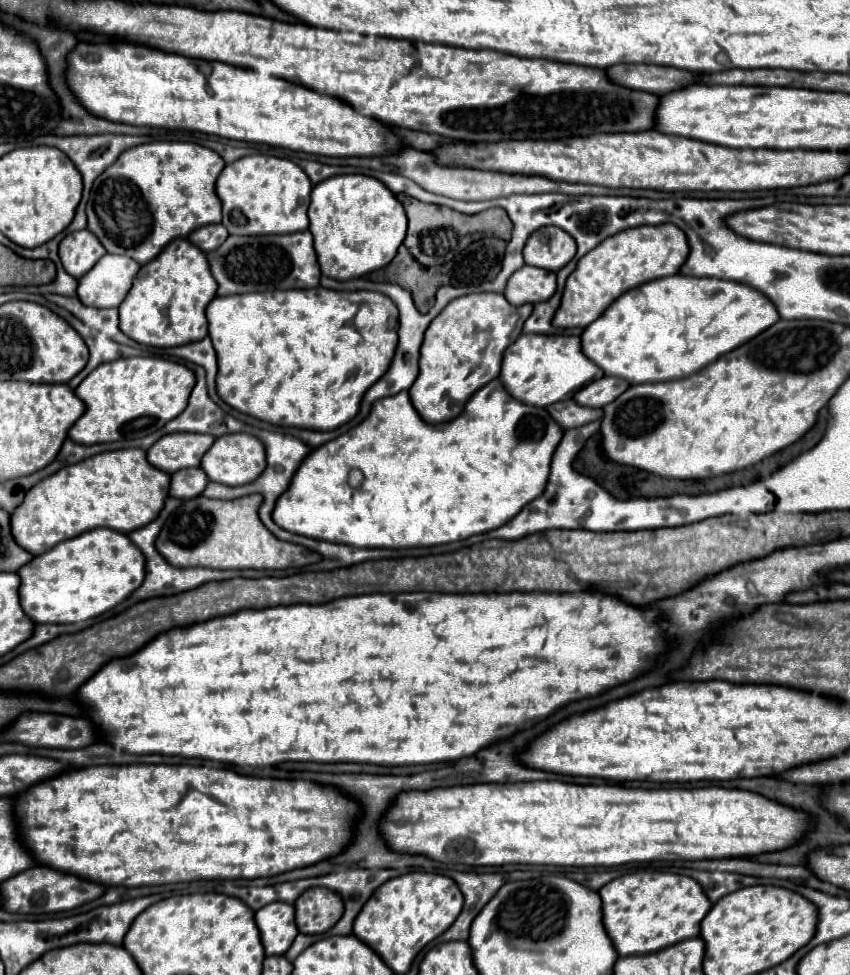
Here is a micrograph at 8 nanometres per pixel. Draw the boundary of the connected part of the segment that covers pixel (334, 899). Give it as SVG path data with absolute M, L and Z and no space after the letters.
M311 887L295 901L295 923L301 933L325 933L339 921L341 913L341 897L325 887Z

